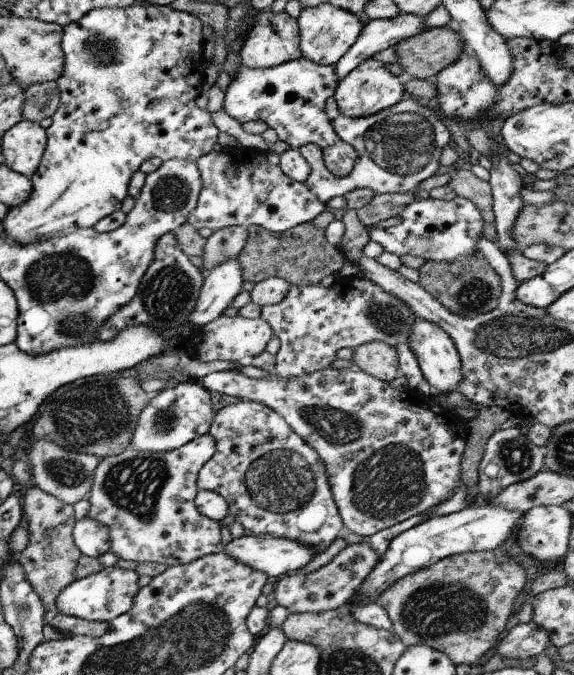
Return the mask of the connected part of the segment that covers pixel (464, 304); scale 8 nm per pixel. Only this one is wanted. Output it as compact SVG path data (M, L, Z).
M479 251L453 262L427 260L418 268L417 284L438 300L447 310L459 316L472 316L495 308L500 295L500 276L489 266Z

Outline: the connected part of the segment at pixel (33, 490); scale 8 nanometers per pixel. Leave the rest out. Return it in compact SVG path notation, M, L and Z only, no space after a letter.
M28 487L22 506L24 521L22 525L28 532L28 540L25 549L15 556L23 568L25 580L29 582L29 586L33 588L33 592L37 594L43 604L44 624L49 624L57 632L65 632L69 636L99 637L107 632L107 628L109 628L107 623L86 621L71 615L64 615L56 607L59 592L62 592L67 584L71 584L76 579L73 572L75 572L79 556L82 555L72 541L71 533L76 521L73 514L70 504L65 504L58 498L45 494L39 487Z

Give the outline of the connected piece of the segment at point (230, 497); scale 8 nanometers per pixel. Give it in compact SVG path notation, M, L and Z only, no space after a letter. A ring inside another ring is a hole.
M253 401L229 404L215 413L207 433L215 440L215 452L197 473L197 488L217 492L227 502L228 514L241 524L245 532L307 544L315 554L326 550L338 537L343 523L327 484L323 462L315 450L307 446L271 408Z

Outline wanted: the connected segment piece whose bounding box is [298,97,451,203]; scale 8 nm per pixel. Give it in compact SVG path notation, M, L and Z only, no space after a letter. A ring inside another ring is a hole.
M411 97L369 116L349 118L339 114L332 120L332 128L354 151L353 168L347 176L337 178L325 169L321 149L316 144L301 145L299 154L309 166L309 174L303 183L319 202L324 203L355 189L373 190L375 195L413 190L419 182L434 174L440 153L449 144L451 136L441 117L432 104Z

